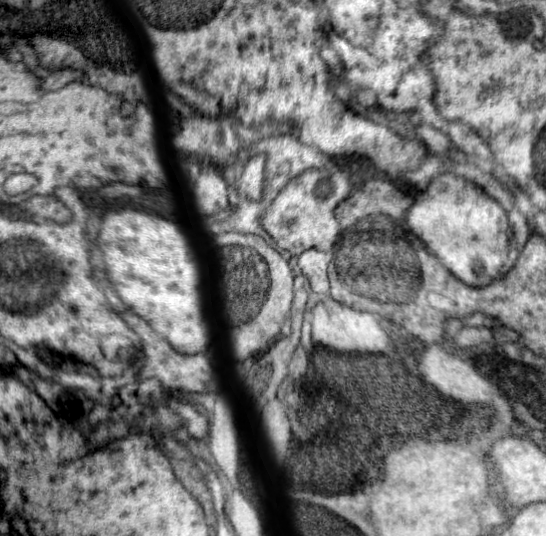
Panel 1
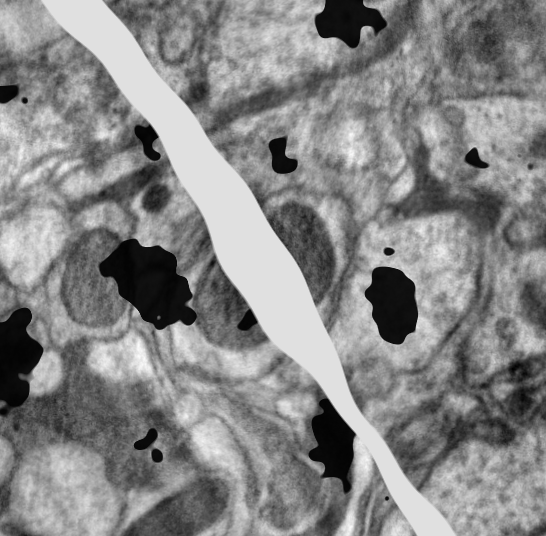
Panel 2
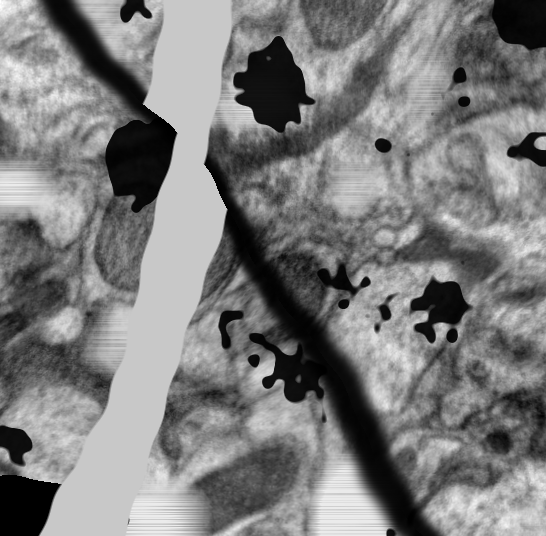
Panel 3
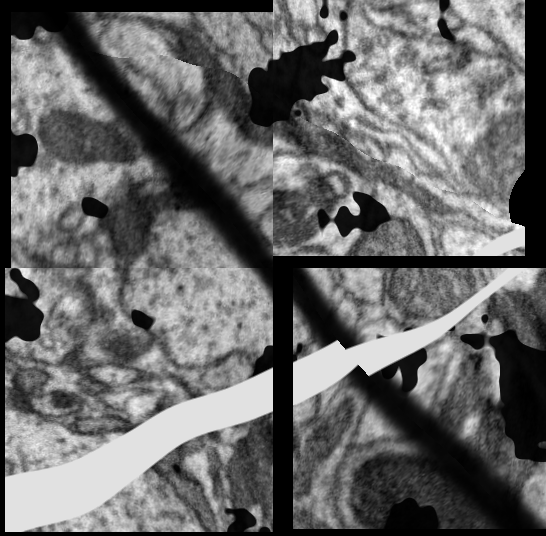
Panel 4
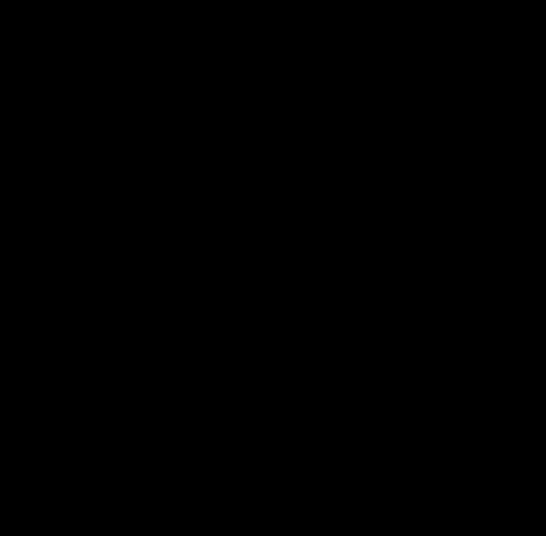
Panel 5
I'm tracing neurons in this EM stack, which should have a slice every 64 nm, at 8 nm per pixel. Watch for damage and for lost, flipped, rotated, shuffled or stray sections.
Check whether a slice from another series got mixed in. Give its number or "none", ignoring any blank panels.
none

